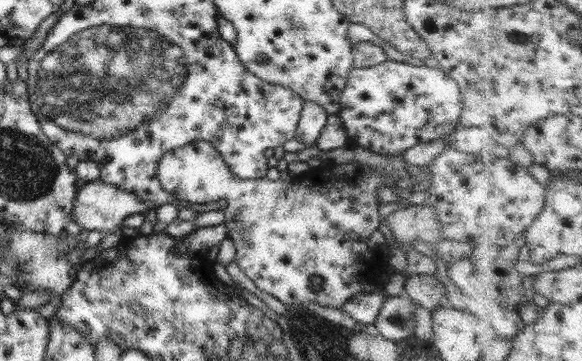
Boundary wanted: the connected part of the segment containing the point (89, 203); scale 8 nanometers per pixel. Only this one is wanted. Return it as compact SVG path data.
M100 180L83 183L77 187L71 206L70 217L77 224L78 228L88 232L97 230L97 232L112 233L116 232L122 218L131 216L131 214L145 214L147 206L139 200L134 194L123 192L110 184L105 184Z

